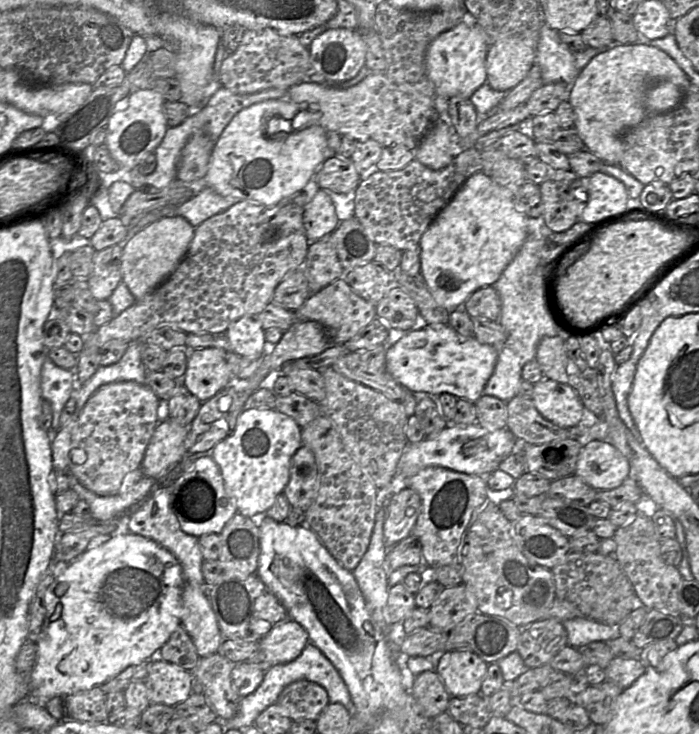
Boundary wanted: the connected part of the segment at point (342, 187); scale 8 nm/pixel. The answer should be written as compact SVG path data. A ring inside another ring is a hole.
M330 156L316 173L315 180L320 189L336 193L347 193L360 183L360 172L351 158Z

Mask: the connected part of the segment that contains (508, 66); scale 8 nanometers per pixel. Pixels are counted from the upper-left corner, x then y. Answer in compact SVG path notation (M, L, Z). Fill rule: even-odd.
M519 36L501 38L488 49L487 83L495 90L510 91L535 64L536 50Z

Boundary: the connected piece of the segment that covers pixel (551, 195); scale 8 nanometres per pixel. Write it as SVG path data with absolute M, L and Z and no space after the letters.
M554 170L552 177L540 185L540 191L543 203L541 220L550 231L562 232L580 221L588 204L588 178L580 178L571 170Z

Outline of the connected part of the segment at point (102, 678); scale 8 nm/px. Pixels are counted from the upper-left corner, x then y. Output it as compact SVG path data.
M133 533L112 535L108 541L101 545L92 549L86 549L77 559L66 566L47 590L46 616L39 638L35 641L37 644L37 658L30 672L29 697L34 700L50 700L53 697L64 697L94 687L100 687L127 667L157 657L159 650L169 640L171 634L179 625L182 625L182 592L185 583L182 567L177 559L156 542L140 535Z

